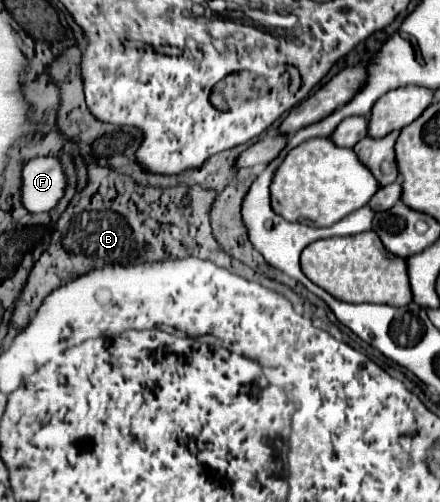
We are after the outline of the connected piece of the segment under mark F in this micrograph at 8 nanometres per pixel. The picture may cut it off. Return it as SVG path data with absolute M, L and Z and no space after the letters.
M40 156L24 164L20 200L28 212L48 212L62 198L66 178L58 158Z

